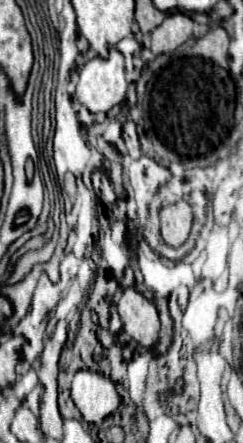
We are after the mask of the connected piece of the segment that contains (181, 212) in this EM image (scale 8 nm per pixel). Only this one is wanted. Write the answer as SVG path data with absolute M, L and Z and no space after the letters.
M187 201L161 209L161 235L169 247L179 247L187 241L193 225L193 211Z

